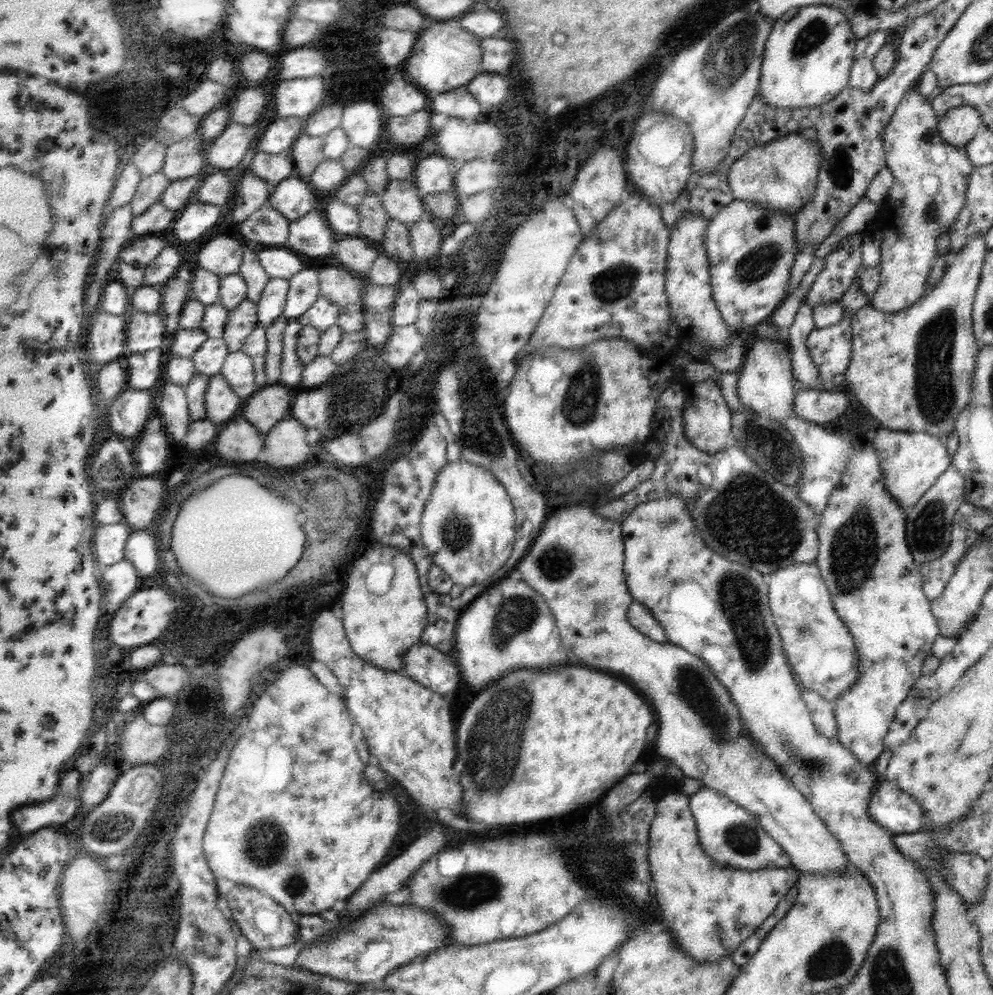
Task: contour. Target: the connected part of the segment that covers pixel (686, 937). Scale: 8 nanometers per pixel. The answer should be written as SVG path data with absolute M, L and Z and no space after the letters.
M680 789L667 790L658 801L656 816L650 825L648 860L652 895L660 905L658 920L677 942L677 946L694 960L714 962L731 954L776 909L784 895L797 883L800 872L794 867L762 870L734 870L720 866L707 854L699 842L695 818L689 809L689 797Z

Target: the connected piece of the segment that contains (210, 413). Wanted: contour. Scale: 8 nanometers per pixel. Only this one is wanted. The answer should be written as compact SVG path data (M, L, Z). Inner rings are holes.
M220 373L209 377L203 407L206 418L218 428L242 411L241 400Z

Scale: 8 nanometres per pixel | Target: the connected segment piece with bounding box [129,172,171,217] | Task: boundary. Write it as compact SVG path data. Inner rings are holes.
M161 172L142 176L135 195L129 202L132 216L140 216L140 214L146 212L150 206L156 204L170 183L171 180Z

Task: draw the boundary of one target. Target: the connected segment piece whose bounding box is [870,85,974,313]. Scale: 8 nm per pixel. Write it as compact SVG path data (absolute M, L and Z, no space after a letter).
M916 85L904 95L888 126L884 129L882 138L886 167L894 175L894 184L880 212L879 221L882 224L883 235L880 245L879 285L873 301L870 302L876 310L895 313L914 305L925 294L925 286L929 280L933 262L939 253L937 238L939 234L948 233L948 229L952 227L952 223L956 222L964 206L969 176L974 166L965 148L956 148L942 141L938 128L939 121L940 117L932 109L932 102L928 101L928 96L920 94Z

